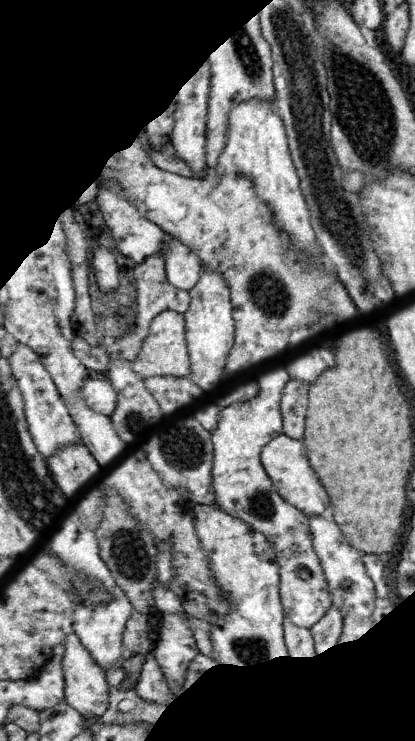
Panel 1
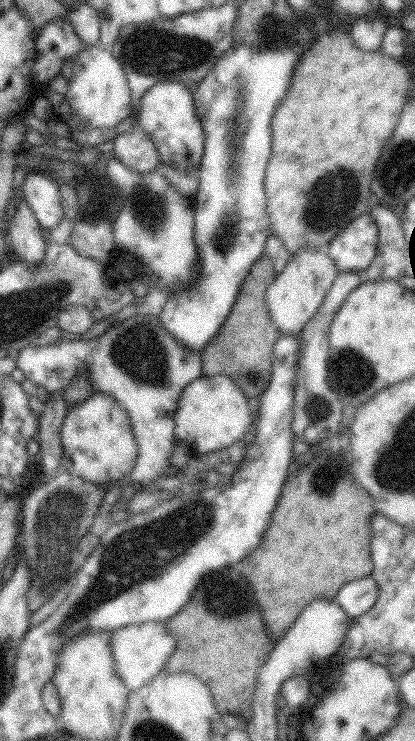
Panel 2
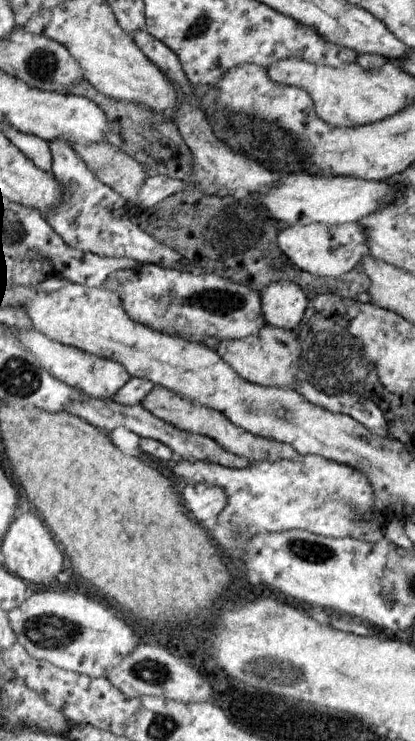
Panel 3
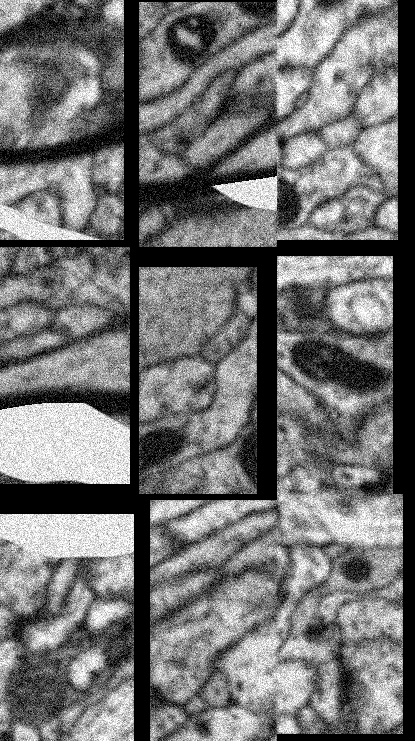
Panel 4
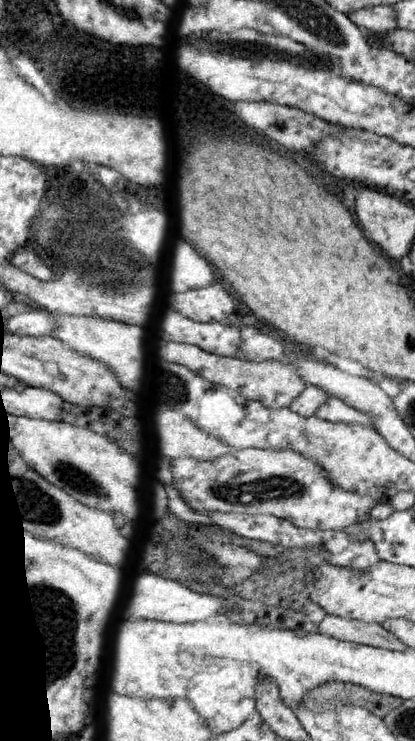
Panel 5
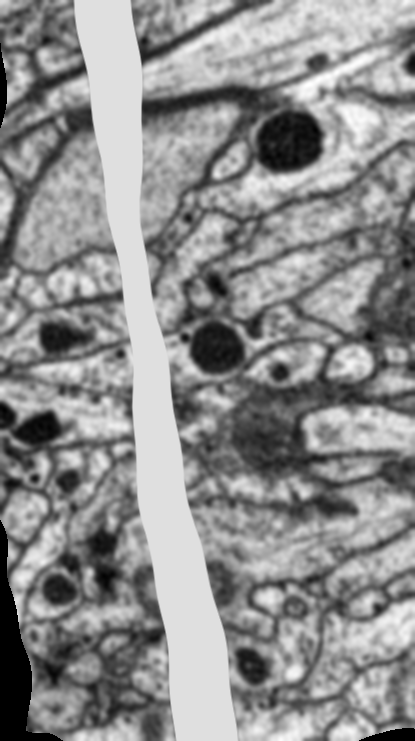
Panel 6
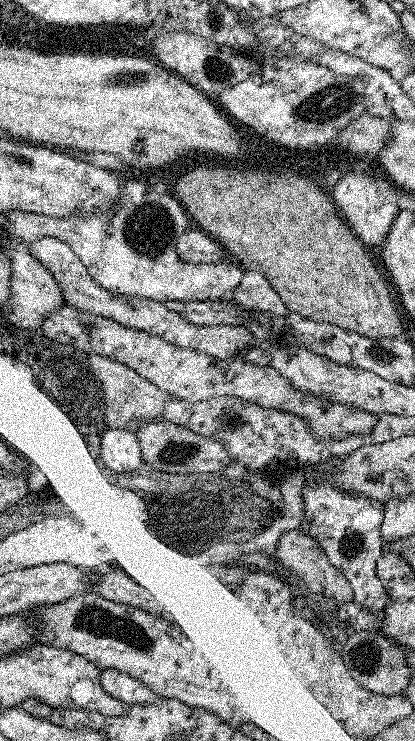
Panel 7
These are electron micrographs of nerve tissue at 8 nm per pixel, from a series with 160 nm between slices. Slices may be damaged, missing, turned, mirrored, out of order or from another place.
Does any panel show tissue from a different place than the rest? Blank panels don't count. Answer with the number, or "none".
2

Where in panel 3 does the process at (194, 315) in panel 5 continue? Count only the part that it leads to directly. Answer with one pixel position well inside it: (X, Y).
(204, 500)

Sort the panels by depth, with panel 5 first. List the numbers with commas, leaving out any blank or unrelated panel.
5, 3, 7, 6, 4, 1

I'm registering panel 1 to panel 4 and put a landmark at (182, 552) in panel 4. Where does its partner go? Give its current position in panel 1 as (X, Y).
(30, 422)

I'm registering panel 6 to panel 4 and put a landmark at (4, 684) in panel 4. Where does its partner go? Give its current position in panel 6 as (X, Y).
(382, 298)

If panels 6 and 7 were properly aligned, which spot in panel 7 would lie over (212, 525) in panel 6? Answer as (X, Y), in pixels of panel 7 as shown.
(258, 594)

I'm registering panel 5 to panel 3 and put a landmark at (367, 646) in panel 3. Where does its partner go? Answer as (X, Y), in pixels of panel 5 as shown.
(87, 164)

